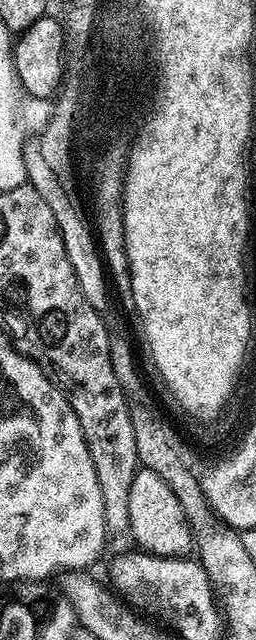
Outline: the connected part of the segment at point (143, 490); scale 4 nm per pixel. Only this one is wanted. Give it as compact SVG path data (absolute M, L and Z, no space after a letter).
M141 467L135 473L135 481L131 481L131 517L129 518L129 531L140 550L150 555L167 555L181 557L185 551L194 546L195 536L189 520L183 513L183 505L179 505L179 497L159 475L151 469Z

